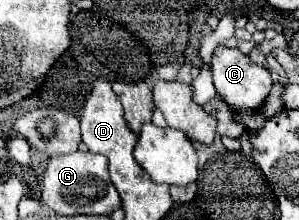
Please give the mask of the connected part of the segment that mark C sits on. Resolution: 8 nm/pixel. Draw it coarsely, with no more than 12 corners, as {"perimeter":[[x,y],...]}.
{"perimeter":[[238,48],[212,54],[216,96],[248,132],[266,118],[270,72]]}

